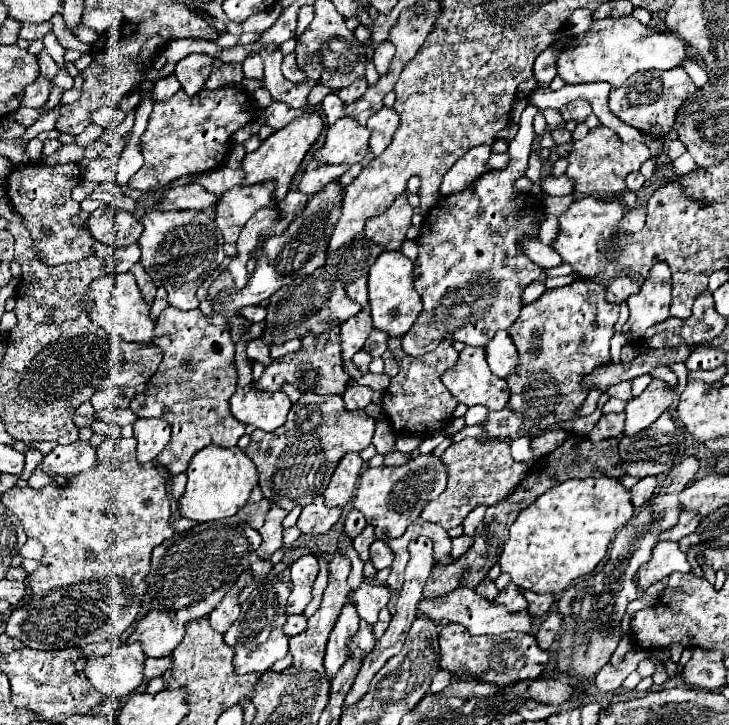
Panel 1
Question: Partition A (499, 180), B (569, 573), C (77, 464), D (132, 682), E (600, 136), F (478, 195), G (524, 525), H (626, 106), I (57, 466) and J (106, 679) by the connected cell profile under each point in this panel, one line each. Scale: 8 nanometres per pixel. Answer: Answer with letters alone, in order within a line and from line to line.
A F
B G
C I
D J
E
H

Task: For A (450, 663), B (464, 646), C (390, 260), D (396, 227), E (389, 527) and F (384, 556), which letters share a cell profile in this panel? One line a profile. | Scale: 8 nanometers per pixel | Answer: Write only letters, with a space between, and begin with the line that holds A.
A B
C
D
E
F

